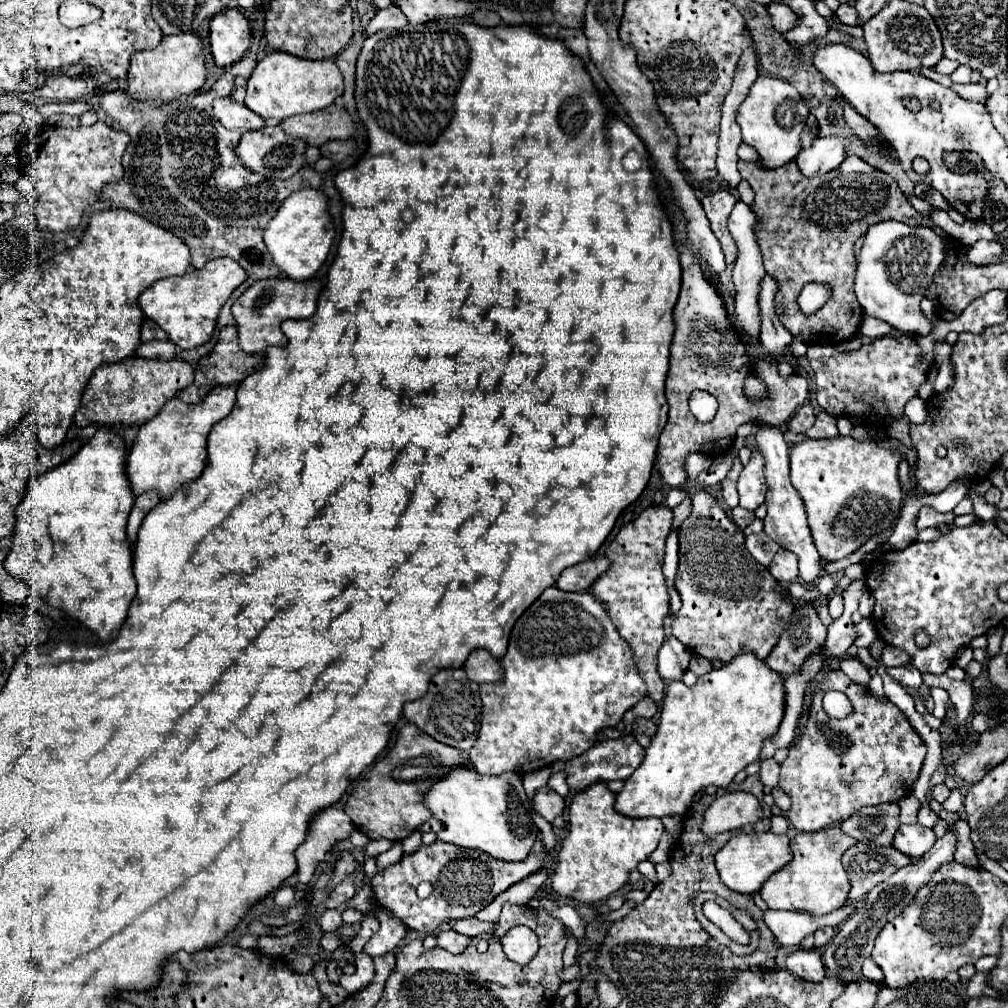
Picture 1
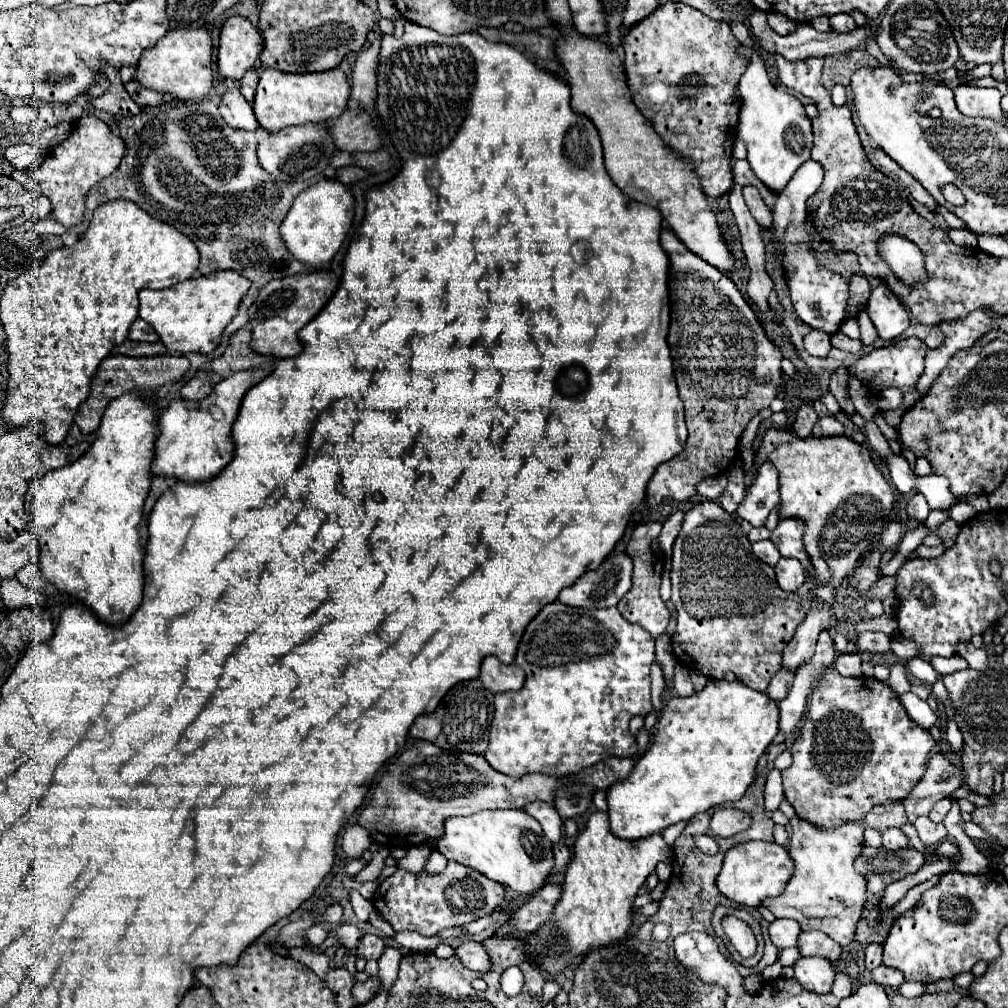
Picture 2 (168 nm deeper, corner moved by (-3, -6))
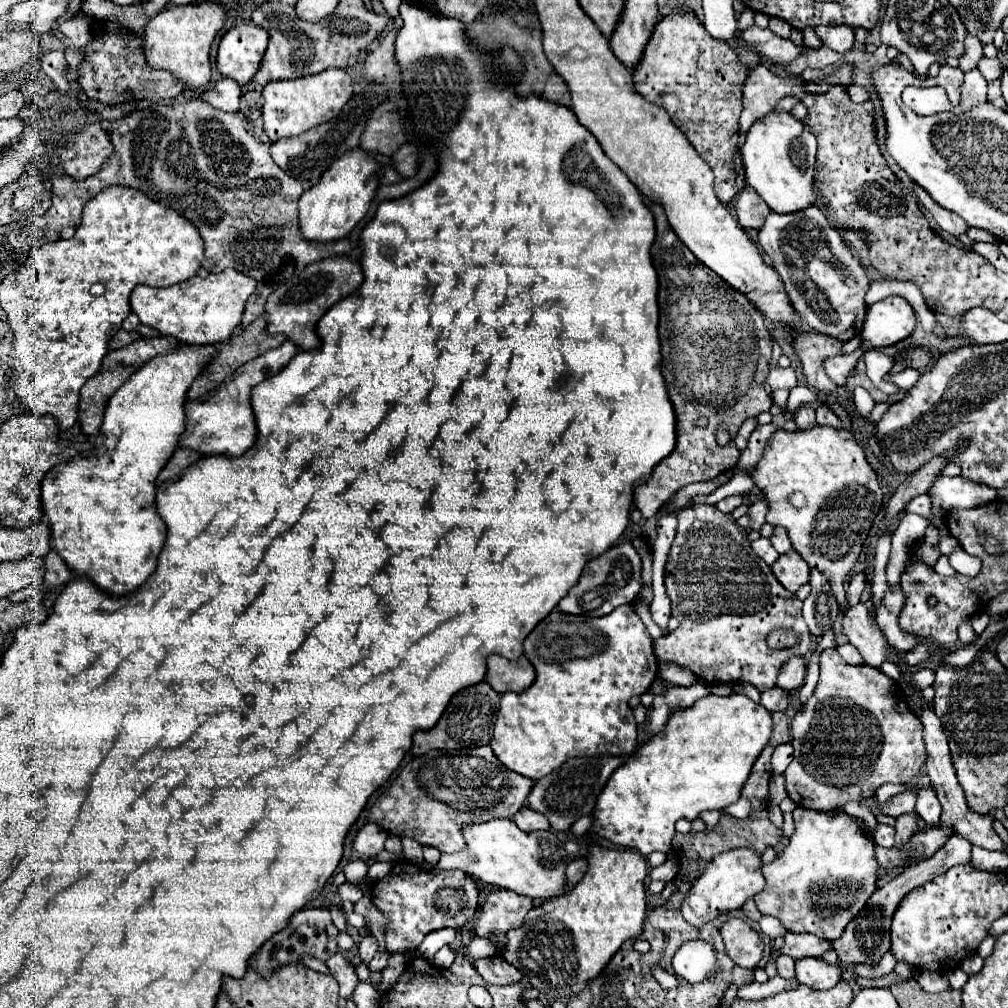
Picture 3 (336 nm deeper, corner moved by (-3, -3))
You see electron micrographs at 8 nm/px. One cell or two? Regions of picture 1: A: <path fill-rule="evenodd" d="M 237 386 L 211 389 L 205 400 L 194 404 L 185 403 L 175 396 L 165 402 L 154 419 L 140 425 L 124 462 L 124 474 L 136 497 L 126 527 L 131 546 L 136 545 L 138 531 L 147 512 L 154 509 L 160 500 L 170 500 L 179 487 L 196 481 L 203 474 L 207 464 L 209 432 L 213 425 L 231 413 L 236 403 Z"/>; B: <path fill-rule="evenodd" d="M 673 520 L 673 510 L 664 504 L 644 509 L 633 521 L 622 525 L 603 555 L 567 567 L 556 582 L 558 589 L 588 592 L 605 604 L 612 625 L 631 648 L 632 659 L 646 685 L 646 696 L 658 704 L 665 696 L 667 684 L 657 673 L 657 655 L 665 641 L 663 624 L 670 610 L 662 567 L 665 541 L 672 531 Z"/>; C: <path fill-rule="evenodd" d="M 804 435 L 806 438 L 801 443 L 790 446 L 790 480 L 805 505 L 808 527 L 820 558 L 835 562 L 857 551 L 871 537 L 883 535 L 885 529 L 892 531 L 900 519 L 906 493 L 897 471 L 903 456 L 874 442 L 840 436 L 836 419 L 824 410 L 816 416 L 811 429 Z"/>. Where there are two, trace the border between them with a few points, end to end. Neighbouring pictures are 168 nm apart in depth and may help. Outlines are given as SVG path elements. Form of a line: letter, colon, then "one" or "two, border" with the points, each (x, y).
A: two, border (136, 497), (144, 492), (152, 491), (160, 499)
B: two, border (603, 554), (609, 565), (588, 587), (588, 591)
C: two, border (840, 436), (818, 439), (806, 438)

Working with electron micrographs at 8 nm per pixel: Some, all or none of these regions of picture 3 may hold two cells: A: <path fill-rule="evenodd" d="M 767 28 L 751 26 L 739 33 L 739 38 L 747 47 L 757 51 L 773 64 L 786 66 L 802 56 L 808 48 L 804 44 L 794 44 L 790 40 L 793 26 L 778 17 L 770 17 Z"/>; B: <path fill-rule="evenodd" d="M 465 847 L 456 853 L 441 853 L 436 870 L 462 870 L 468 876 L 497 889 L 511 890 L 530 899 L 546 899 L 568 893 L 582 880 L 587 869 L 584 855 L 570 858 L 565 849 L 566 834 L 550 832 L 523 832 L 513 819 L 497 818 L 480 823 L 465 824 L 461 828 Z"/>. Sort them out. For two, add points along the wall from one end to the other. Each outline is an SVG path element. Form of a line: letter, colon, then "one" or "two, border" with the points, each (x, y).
A: two, border (767, 28), (781, 37), (789, 38)
B: two, border (568, 859), (564, 870), (565, 892)

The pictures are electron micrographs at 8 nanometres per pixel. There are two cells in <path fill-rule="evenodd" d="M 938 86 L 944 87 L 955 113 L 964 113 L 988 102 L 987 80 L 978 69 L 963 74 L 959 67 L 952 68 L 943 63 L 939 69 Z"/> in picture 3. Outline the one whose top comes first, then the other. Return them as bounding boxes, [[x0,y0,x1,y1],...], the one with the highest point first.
[[938,63,963,107],[955,69,988,113]]

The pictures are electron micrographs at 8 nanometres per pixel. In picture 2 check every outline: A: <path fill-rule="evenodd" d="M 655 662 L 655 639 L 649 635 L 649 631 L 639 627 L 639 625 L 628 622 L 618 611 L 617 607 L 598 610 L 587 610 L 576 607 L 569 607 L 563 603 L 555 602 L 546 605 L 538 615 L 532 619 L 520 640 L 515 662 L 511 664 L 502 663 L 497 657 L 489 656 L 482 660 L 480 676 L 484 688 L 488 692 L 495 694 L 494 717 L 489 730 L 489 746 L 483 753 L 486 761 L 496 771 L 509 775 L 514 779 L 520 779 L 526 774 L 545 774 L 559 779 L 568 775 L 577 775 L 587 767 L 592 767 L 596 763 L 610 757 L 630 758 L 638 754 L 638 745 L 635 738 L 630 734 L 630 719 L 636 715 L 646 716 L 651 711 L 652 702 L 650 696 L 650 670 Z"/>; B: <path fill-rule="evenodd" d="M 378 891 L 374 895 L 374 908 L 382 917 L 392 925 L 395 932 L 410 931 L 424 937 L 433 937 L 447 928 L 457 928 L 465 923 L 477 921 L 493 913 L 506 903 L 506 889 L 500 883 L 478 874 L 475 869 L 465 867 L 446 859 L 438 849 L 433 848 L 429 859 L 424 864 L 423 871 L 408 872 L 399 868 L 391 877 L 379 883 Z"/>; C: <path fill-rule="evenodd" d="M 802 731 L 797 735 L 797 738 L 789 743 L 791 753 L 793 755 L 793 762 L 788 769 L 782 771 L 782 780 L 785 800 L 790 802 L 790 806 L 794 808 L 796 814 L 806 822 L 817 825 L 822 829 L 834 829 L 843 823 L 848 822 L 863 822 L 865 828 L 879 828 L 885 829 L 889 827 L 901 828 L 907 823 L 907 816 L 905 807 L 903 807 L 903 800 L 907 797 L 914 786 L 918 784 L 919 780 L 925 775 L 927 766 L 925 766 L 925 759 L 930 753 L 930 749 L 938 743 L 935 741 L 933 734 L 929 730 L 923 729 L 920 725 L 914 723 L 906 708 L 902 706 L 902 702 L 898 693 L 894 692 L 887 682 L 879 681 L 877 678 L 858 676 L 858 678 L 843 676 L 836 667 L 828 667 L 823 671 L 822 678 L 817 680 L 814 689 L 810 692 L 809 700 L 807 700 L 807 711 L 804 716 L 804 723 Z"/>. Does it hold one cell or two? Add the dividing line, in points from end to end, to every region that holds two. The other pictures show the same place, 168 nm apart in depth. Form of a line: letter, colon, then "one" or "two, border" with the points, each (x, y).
A: two, border (515, 661), (524, 671), (523, 685), (515, 691), (497, 692), (495, 694)
B: two, border (449, 860), (442, 872), (429, 873), (423, 871)
C: two, border (902, 801), (886, 801), (875, 805), (865, 815), (863, 821)

